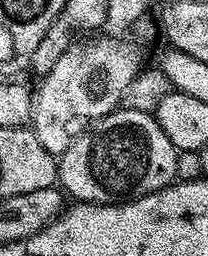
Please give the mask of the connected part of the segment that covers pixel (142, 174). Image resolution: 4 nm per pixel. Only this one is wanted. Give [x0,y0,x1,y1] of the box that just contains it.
[58,106,178,204]

